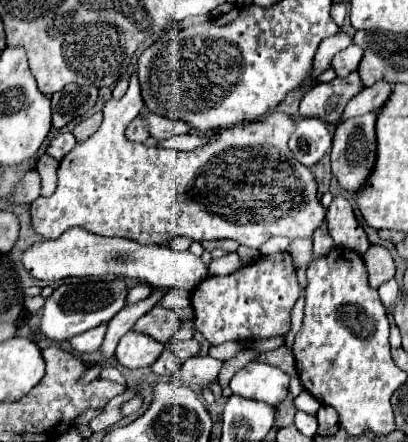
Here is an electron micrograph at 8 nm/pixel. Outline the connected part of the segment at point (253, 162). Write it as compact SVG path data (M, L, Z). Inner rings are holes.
M136 74L130 78L130 88L128 92L124 94L124 98L120 100L110 100L106 102L104 106L104 120L100 124L100 128L86 140L86 142L80 142L72 148L72 152L68 152L68 156L64 156L64 160L60 162L60 168L58 168L58 188L56 192L50 196L50 198L36 198L32 202L32 230L46 238L46 240L56 240L60 234L64 234L68 228L74 228L74 226L80 226L92 234L100 234L100 236L118 236L118 238L128 238L128 240L134 240L138 244L166 244L170 242L172 238L176 236L186 236L194 242L202 242L202 240L212 240L212 238L230 238L230 240L236 240L238 244L244 244L244 246L250 246L250 248L258 248L260 244L264 244L270 236L284 236L284 238L312 238L314 230L324 222L324 216L326 216L326 210L320 202L320 196L318 196L318 184L316 184L316 178L314 174L310 172L310 168L306 168L304 164L300 164L296 160L296 156L292 154L292 150L288 148L288 138L290 134L296 130L296 120L282 112L282 110L276 110L272 114L268 114L264 120L256 120L252 124L240 124L240 126L234 126L234 128L226 128L226 130L214 130L210 134L210 142L198 150L192 150L192 152L178 152L178 150L168 150L164 146L156 146L156 148L148 148L144 144L136 144L136 142L130 142L126 140L124 136L124 130L126 126L130 124L130 118L136 118L138 112L141 112L144 107L144 101L140 96L140 86L138 86L138 80L136 80Z

